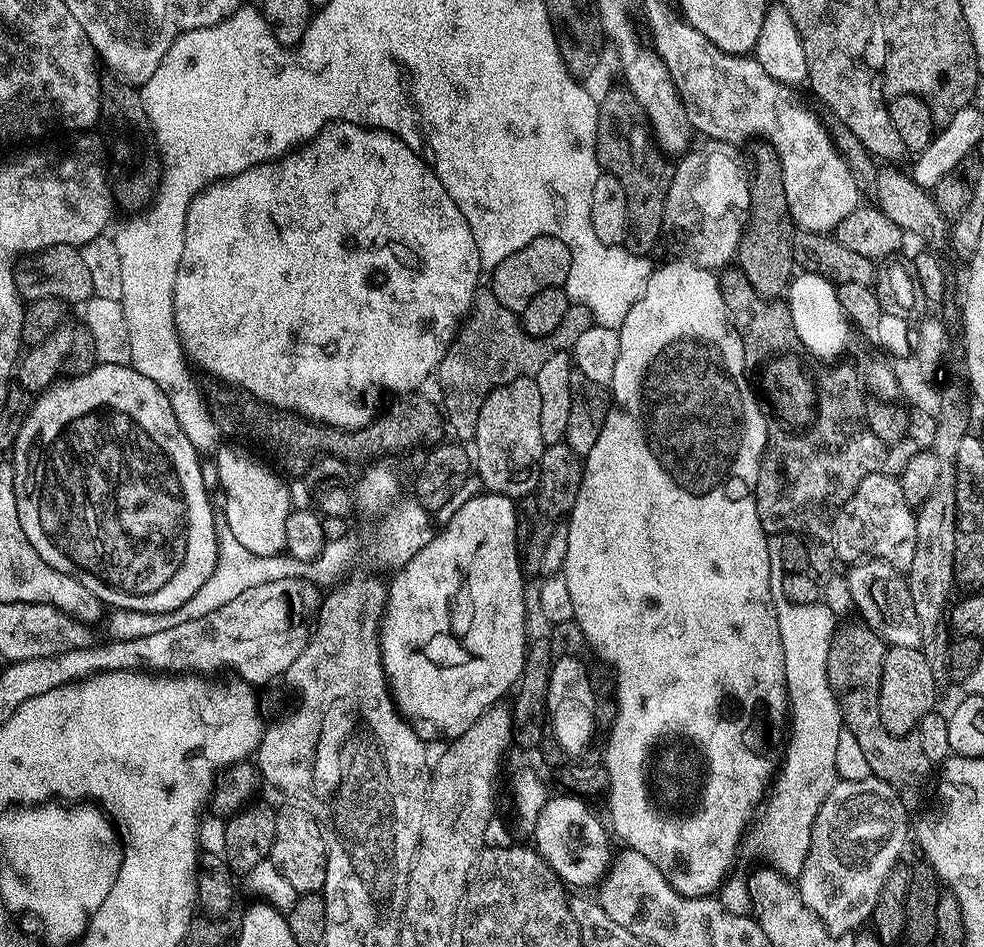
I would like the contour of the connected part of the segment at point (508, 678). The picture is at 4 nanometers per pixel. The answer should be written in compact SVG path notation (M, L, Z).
M485 491L479 496L470 498L454 518L450 518L448 524L443 525L435 533L433 539L414 554L404 567L395 573L396 578L389 585L388 606L384 611L384 623L381 625L381 652L383 654L384 672L388 675L388 683L392 689L392 695L397 702L401 715L425 742L432 739L440 740L445 736L445 741L456 740L482 713L495 709L496 704L504 695L511 693L520 682L520 675L524 669L524 659L528 653L528 604L524 601L524 581L526 575L521 567L521 549L516 538L516 510L517 505L511 496L500 496L496 492Z

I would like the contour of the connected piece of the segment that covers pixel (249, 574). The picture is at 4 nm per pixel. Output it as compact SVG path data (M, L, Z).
M228 527L219 529L220 554L216 560L214 574L210 576L194 594L182 606L178 606L169 612L128 612L125 608L117 608L109 611L106 616L108 633L114 640L133 640L134 638L146 638L146 634L158 634L162 630L170 630L174 626L179 626L182 622L190 622L190 618L203 618L205 614L210 614L214 610L226 606L233 598L238 598L238 594L243 594L245 590L251 590L254 586L262 586L266 582L278 582L276 576L272 576L272 564L268 564L268 554L263 552L251 552L246 550L246 546L241 546L238 538L230 534Z

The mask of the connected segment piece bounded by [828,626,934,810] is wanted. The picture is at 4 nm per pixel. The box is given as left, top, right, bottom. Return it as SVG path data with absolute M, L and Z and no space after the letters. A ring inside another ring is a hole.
M857 626L854 629L841 627L833 636L832 645L830 646L828 681L840 707L840 718L843 727L852 731L858 740L871 775L890 785L898 794L904 808L915 810L924 800L924 787L928 784L928 771L933 771L934 766L926 758L926 754L922 754L922 746L918 746L911 739L902 736L891 736L887 730L880 727L878 698L880 697L880 678L881 674L883 674L882 666L884 665L885 651L884 641L875 636L870 629L863 626Z

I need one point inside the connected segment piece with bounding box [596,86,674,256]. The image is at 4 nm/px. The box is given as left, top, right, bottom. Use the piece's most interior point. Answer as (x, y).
(626, 148)

